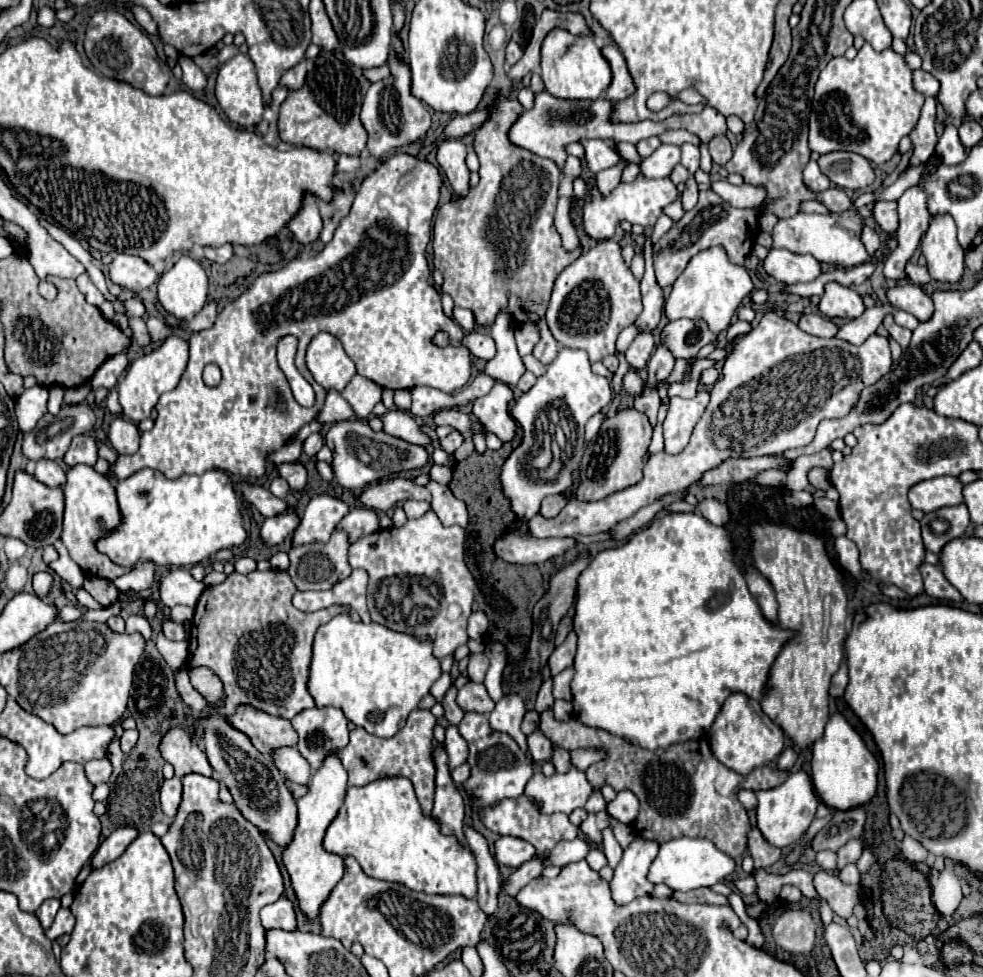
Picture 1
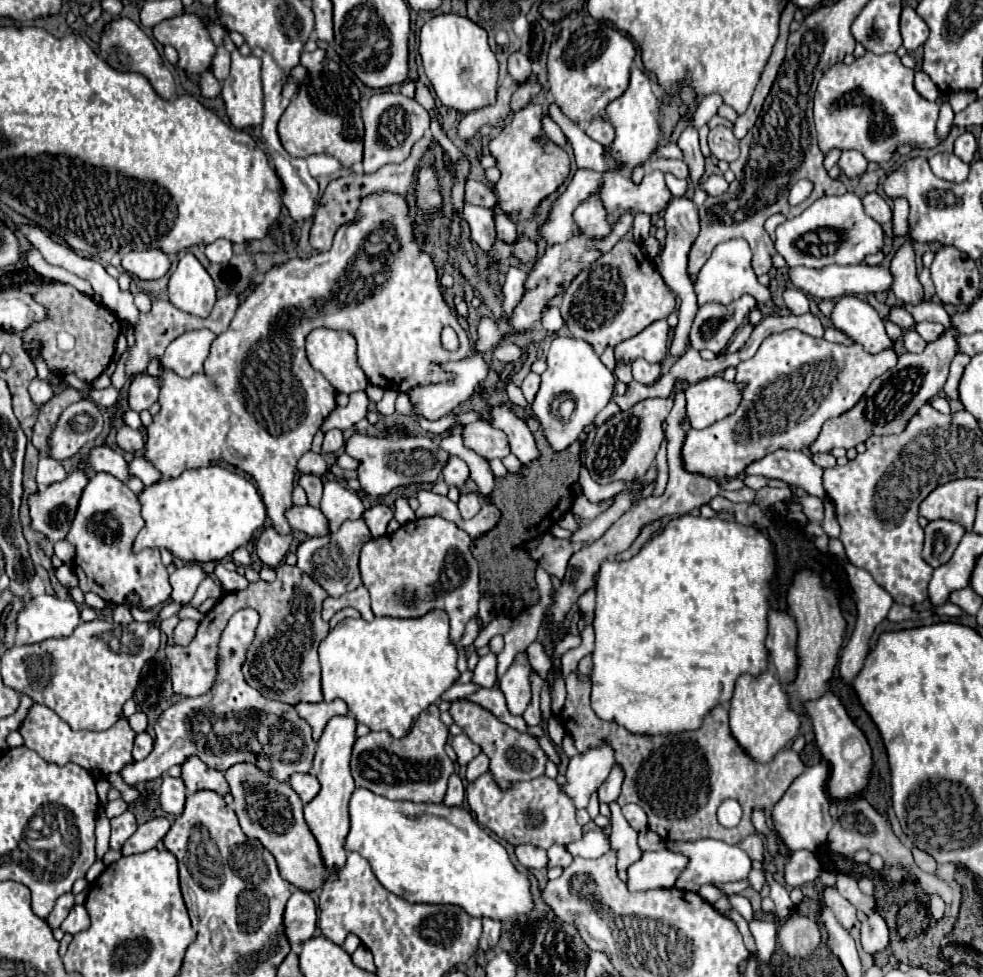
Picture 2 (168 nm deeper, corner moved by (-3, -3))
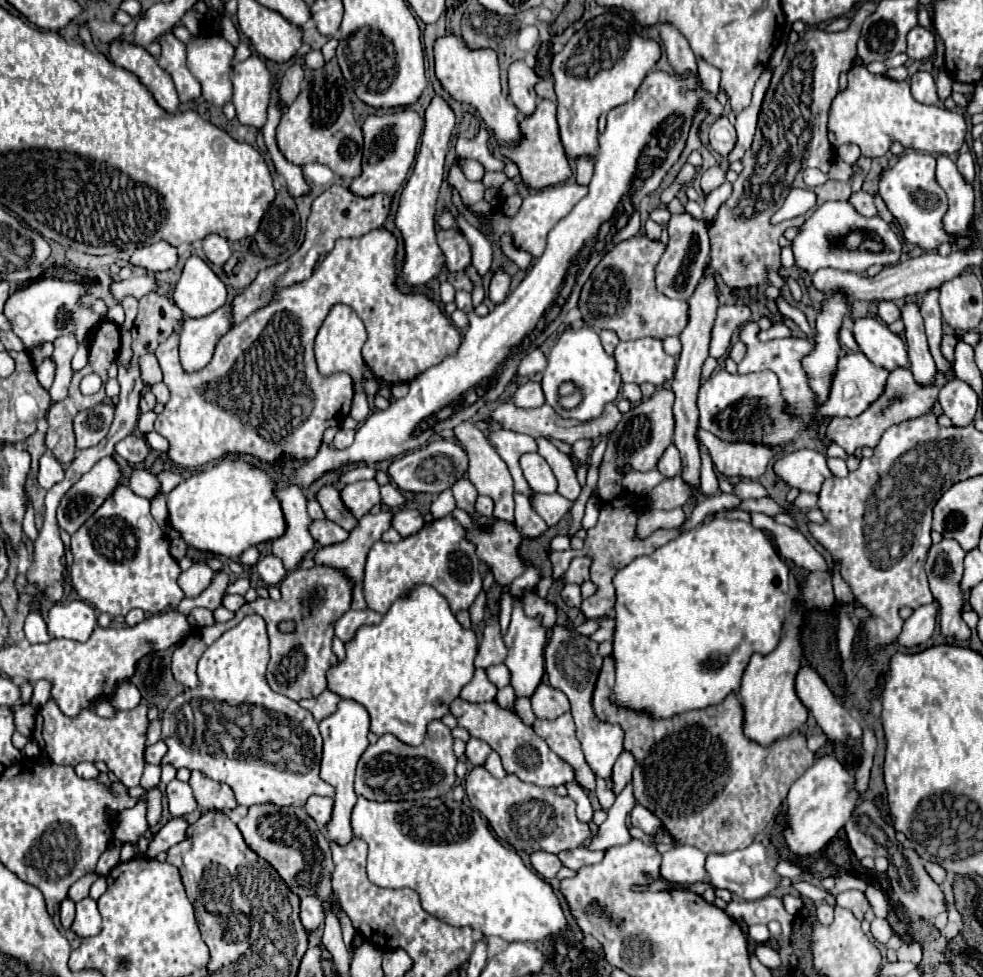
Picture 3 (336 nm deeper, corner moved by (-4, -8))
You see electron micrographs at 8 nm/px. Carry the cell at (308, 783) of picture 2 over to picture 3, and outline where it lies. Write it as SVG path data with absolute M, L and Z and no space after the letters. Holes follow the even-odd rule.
M312 795L306 803L306 813L318 823L320 829L326 827L326 821L330 821L330 813L332 813L332 807L334 807L334 801L330 797L318 797L318 795Z

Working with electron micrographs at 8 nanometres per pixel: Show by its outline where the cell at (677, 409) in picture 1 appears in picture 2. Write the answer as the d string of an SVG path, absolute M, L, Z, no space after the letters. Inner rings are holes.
M713 376L691 384L685 390L685 422L689 428L701 430L711 426L715 420L731 414L741 398L741 384L725 382L721 376Z

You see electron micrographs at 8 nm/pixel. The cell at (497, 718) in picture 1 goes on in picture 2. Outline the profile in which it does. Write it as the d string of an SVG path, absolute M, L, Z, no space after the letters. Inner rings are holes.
M517 654L511 668L499 682L501 692L505 694L507 708L513 716L521 716L531 700L531 686L529 686L529 660L525 654Z

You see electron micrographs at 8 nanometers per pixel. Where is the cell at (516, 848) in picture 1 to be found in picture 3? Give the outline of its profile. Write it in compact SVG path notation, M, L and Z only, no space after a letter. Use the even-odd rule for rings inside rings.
M538 851L530 855L532 867L544 877L544 879L552 879L556 877L556 873L562 869L562 861L558 859L558 855L546 853L546 851Z

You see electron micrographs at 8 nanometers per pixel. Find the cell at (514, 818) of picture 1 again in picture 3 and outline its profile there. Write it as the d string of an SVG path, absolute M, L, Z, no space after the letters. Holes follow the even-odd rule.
M474 767L466 775L466 793L472 807L478 809L490 821L496 835L502 841L510 843L514 849L522 849L526 853L534 851L560 853L576 849L592 837L588 823L578 821L574 811L576 805L570 797L560 797L556 795L554 789L524 783L514 775L496 779L484 767ZM554 815L556 815L556 827L554 827Z

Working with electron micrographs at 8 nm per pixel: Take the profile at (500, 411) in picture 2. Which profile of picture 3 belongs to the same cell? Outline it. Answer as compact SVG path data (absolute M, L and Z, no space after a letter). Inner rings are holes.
M526 453L526 455L522 455L520 465L522 465L524 477L526 477L528 485L534 489L534 493L542 493L542 495L556 493L556 487L558 487L556 477L544 457L540 457L538 453Z

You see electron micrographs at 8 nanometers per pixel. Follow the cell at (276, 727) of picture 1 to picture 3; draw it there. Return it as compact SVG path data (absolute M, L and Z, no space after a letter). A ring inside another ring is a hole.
M248 615L234 629L226 631L210 649L206 649L197 665L199 686L186 689L170 701L162 715L164 741L168 753L162 763L174 767L198 769L214 781L230 785L238 805L266 805L274 803L280 807L298 805L304 807L310 795L334 797L334 787L320 779L322 759L322 737L318 723L310 717L310 711L302 709L290 697L274 693L266 685L266 665L270 661L266 623L258 615Z

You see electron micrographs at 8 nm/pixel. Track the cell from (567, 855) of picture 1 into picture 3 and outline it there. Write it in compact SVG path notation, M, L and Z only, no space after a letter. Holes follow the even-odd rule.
M632 783L624 787L624 791L616 797L616 803L608 811L608 819L600 825L598 835L592 839L590 849L610 849L614 845L626 845L632 841L632 835L626 825L628 813L636 807Z

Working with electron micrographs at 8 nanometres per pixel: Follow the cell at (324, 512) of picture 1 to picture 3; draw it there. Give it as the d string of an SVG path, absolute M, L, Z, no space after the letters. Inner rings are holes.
M374 479L372 481L358 481L358 483L352 483L352 485L346 485L340 495L342 495L344 505L358 519L362 515L366 515L374 505L380 503L380 487L378 487L378 483Z

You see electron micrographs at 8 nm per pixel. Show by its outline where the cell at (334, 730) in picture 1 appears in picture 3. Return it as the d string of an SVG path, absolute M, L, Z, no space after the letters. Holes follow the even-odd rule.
M326 689L326 691L320 693L318 697L310 697L310 699L306 699L306 701L300 701L300 705L302 705L304 709L308 709L308 711L314 715L316 721L322 721L322 719L326 719L328 715L332 715L332 713L336 711L338 701L340 701L340 697L338 697L336 693L332 693L332 691Z

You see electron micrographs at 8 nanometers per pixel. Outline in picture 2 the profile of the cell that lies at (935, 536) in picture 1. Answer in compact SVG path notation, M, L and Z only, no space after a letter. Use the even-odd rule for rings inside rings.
M931 520L925 526L925 546L923 546L923 558L933 568L945 564L951 554L955 552L961 536L965 534L965 528L961 524L951 520Z

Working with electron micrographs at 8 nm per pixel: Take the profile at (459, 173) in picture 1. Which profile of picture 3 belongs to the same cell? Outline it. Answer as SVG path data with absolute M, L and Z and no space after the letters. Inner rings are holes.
M498 271L492 275L490 281L490 299L494 305L502 303L508 295L508 287L510 287L510 275L506 275L504 271Z

